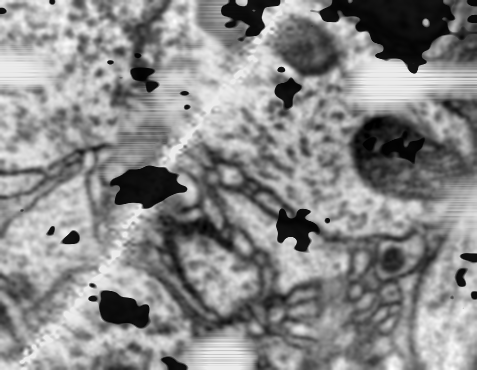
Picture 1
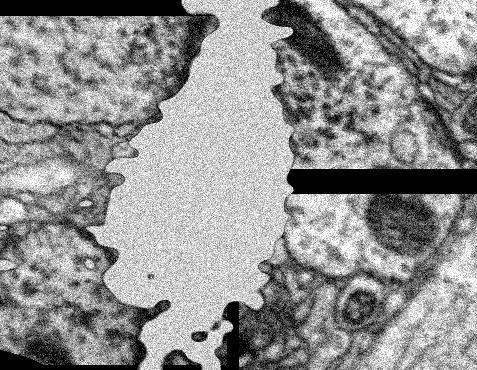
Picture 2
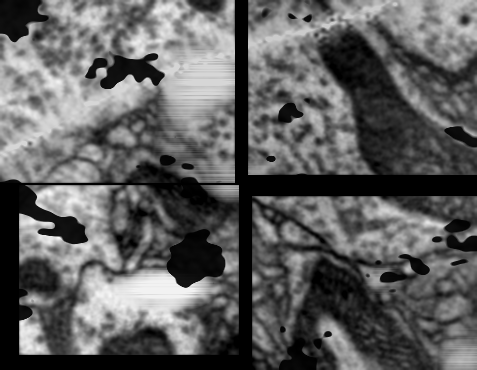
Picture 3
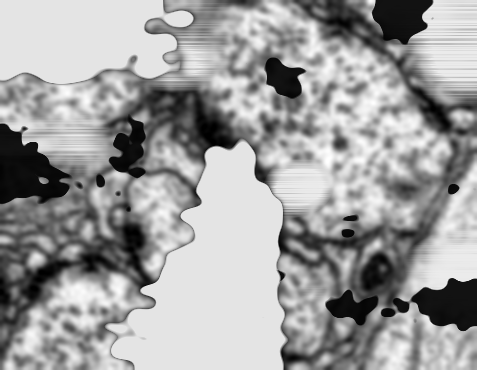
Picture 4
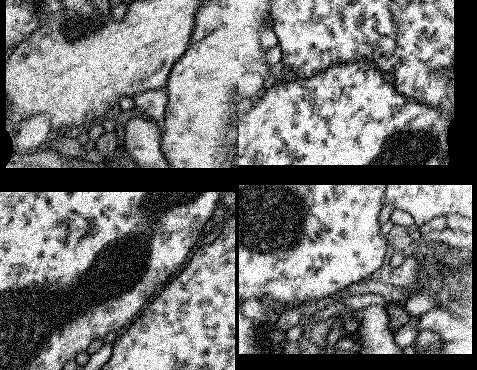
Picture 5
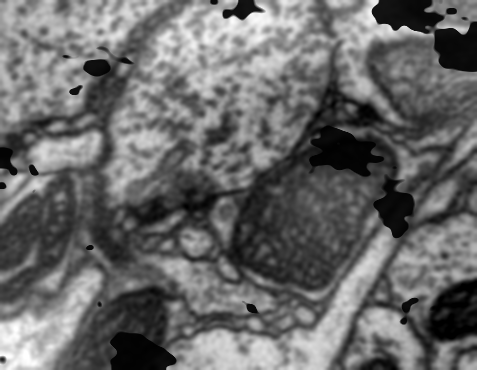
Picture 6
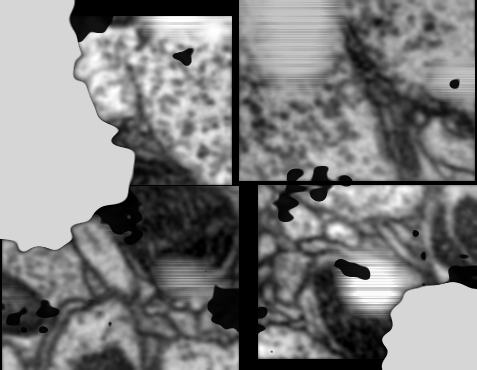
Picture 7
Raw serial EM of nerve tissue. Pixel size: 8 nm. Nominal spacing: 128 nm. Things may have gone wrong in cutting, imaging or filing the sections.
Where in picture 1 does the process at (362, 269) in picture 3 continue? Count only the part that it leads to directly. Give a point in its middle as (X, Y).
(363, 259)

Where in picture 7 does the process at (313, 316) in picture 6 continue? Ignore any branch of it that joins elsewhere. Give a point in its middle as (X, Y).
(184, 320)

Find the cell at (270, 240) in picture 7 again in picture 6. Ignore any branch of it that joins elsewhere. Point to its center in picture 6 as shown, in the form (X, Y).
(224, 266)

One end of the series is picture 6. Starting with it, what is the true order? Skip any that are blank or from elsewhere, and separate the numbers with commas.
6, 7, 3, 5, 1, 2, 4

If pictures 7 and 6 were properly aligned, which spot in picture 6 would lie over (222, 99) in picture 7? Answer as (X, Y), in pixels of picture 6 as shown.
(247, 84)

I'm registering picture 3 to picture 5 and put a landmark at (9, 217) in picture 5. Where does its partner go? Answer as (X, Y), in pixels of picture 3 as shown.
(290, 154)

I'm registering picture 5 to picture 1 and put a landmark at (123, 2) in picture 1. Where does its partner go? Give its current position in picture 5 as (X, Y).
(415, 64)

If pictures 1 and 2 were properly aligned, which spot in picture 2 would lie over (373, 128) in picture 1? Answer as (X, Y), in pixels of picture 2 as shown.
(377, 158)

